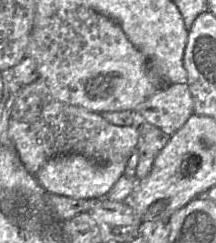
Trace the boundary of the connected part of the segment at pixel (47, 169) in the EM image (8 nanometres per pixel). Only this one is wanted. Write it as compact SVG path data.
M79 154L59 155L49 159L33 174L38 184L48 193L76 199L104 198L123 175L127 159L119 162L97 163Z

